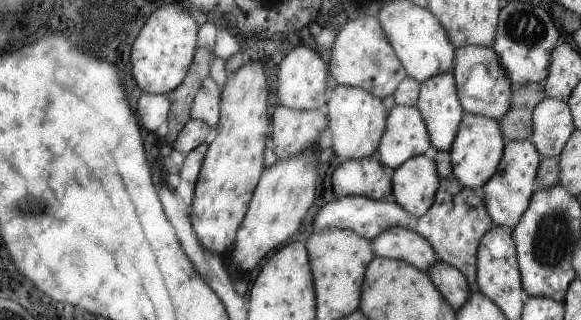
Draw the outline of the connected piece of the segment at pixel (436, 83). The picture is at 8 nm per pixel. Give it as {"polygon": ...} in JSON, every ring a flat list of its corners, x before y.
{"polygon":[[437,73,432,78,425,79,420,83,417,109,424,116,424,122,428,126,428,134,431,136,432,152,452,149,453,141,460,129,461,119,464,119,464,106,460,102,459,92,455,87,456,79,453,73]]}

